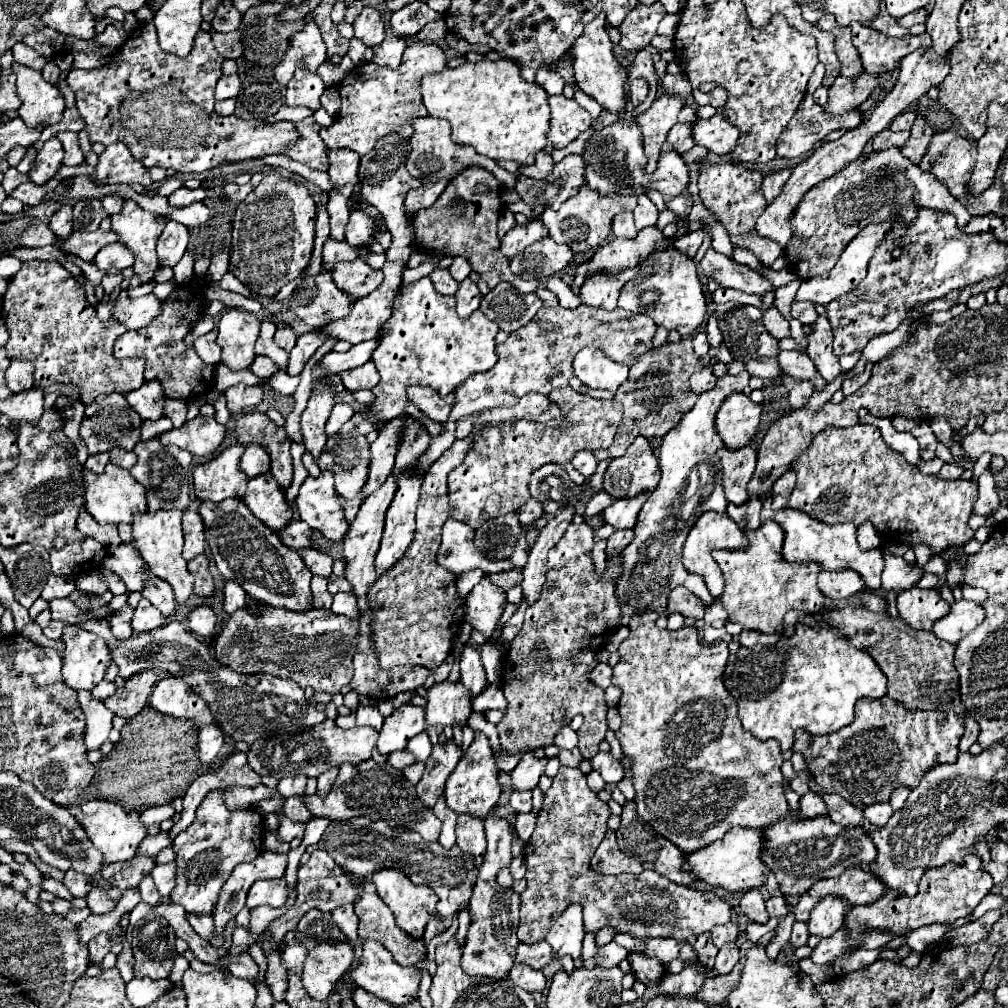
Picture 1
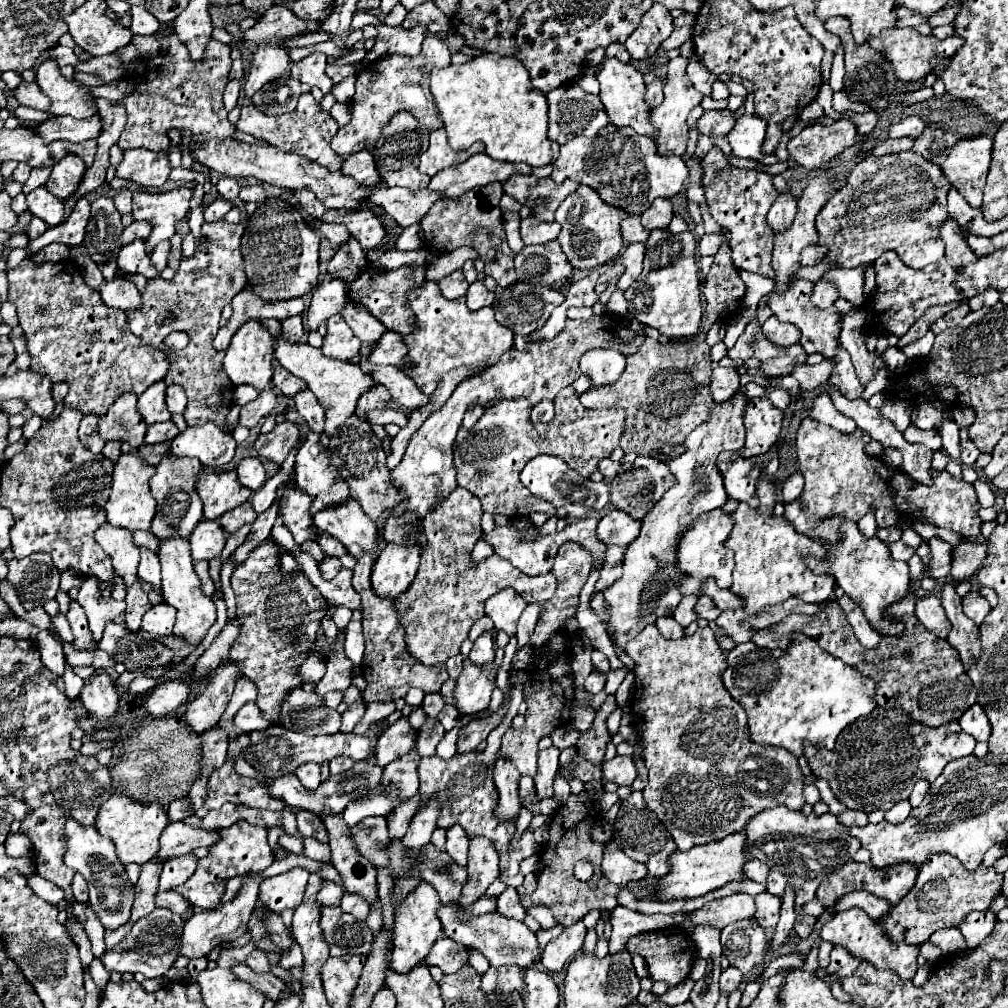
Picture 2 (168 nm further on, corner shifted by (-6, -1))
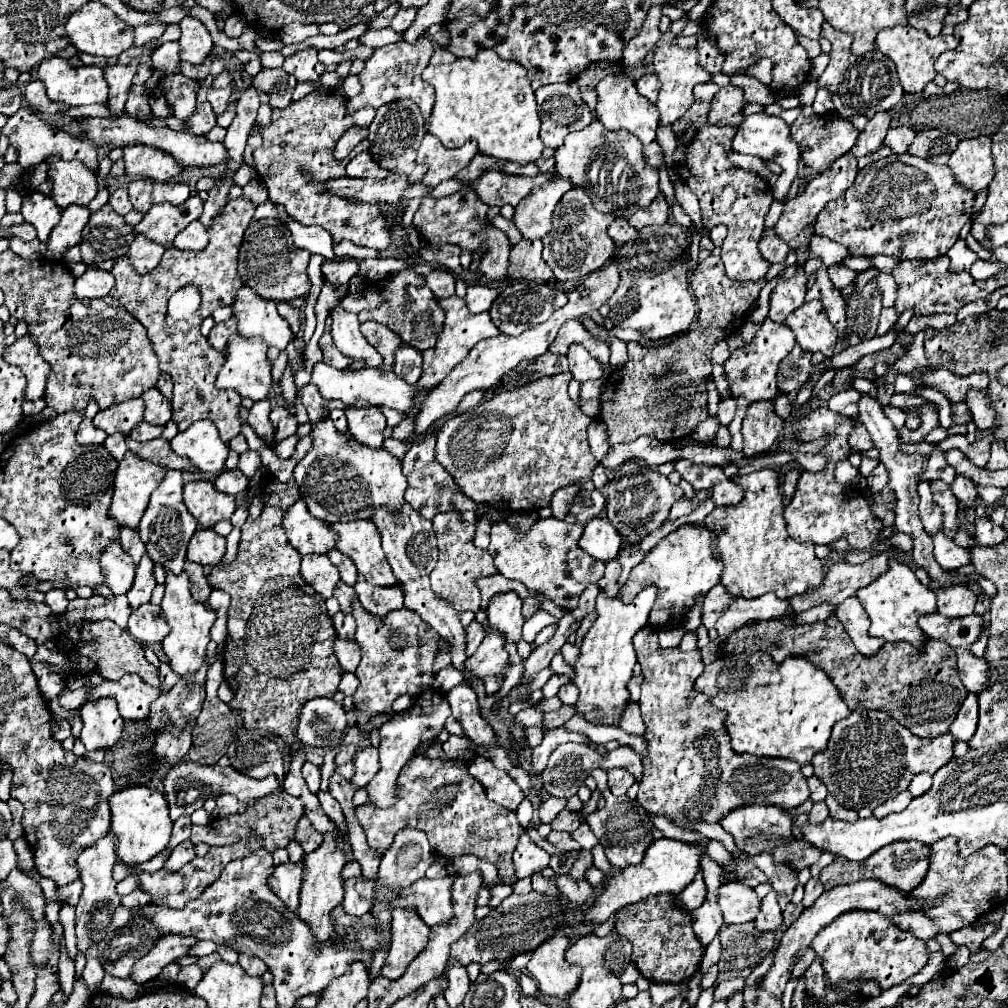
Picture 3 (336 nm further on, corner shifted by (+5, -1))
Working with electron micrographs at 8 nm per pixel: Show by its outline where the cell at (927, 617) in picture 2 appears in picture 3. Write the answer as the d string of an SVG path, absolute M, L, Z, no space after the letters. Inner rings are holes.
M932 613L930 617L922 617L920 629L932 639L946 641L952 647L968 649L980 637L984 629L984 619L976 613L960 619L948 619L940 613Z

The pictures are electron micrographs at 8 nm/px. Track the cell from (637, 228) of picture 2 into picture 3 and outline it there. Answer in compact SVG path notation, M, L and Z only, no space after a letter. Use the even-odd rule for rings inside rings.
M614 219L608 233L616 241L616 245L624 245L628 241L634 241L638 235L638 231L626 219Z

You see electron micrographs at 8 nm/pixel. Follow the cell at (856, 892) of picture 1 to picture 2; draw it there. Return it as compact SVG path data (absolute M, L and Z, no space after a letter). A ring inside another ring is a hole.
M847 861L841 869L837 869L833 875L827 877L827 881L823 881L819 885L817 899L825 907L829 907L843 893L849 893L849 891L867 891L867 893L871 893L871 895L875 895L879 899L885 899L891 905L895 905L897 901L901 901L901 897L905 897L905 893L909 893L909 889L913 887L915 877L917 877L917 869L913 869L913 865L893 865L889 869L873 869L873 865L863 865L863 863Z

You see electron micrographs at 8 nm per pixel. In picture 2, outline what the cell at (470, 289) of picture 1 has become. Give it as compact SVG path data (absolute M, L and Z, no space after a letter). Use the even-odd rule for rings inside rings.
M475 281L475 283L469 287L465 299L467 299L467 307L469 307L469 311L477 311L477 309L481 309L481 307L491 305L493 299L495 299L495 295L493 295L491 291L485 289L483 281Z

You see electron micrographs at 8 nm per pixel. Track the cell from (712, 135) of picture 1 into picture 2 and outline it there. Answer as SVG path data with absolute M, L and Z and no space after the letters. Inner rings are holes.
M741 115L735 121L735 127L727 133L733 155L763 161L765 155L761 153L761 141L765 139L765 127L765 121L761 121L759 117Z

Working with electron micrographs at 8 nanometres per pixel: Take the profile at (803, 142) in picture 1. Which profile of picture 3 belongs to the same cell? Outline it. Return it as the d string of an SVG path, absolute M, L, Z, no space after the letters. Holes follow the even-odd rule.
M808 79L806 85L802 85L797 91L800 104L803 106L802 112L798 115L798 119L792 123L792 137L794 141L798 141L800 149L802 149L802 161L812 167L812 169L822 169L824 165L834 163L836 159L840 159L842 155L846 155L858 141L860 131L842 117L826 117L820 116L813 112L812 104L818 90L818 83L814 79Z

